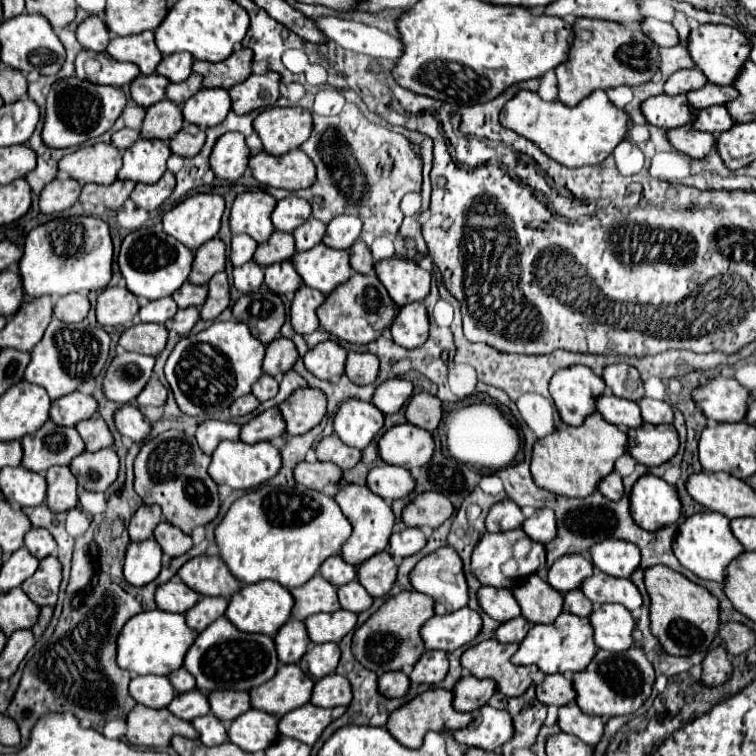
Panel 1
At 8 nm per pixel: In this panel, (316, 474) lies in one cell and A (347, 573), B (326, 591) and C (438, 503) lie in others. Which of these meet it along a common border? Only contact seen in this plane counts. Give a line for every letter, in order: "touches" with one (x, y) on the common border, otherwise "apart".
A: apart
B: apart
C: apart

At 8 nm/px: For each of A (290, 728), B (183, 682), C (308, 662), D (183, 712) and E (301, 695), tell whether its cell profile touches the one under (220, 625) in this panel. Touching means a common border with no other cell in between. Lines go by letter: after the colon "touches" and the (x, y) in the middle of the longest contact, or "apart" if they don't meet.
A: apart
B: touches (192, 674)
C: apart
D: touches (201, 690)
E: touches (267, 680)

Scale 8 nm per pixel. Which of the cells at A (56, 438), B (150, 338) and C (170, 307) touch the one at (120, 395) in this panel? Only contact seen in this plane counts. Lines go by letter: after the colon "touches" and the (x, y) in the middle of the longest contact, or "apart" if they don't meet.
A: apart
B: touches (137, 352)
C: apart

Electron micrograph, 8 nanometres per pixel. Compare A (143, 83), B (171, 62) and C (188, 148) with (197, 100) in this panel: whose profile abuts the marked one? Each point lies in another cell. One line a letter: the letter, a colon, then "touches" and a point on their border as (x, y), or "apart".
A: apart
B: apart
C: touches (195, 124)

